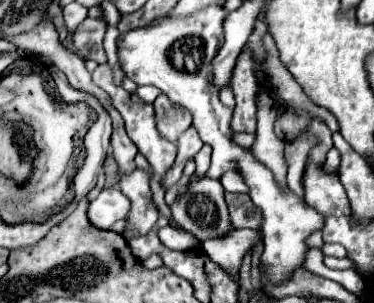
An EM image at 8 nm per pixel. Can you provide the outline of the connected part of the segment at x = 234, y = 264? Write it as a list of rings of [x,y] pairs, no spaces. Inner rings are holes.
[[[236,230],[230,236],[202,242],[202,248],[212,262],[228,272],[234,282],[240,282],[242,258],[258,242],[262,242],[262,234],[258,230]]]

